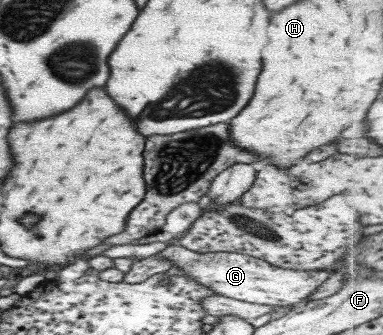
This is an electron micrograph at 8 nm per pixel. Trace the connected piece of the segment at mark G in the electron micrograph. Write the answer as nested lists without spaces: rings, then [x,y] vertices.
[[[168,245],[158,254],[168,260],[179,273],[224,297],[272,307],[292,307],[306,303],[309,296],[326,279],[328,273],[319,270],[300,271],[269,265],[254,257],[236,253],[194,253],[178,245]]]

